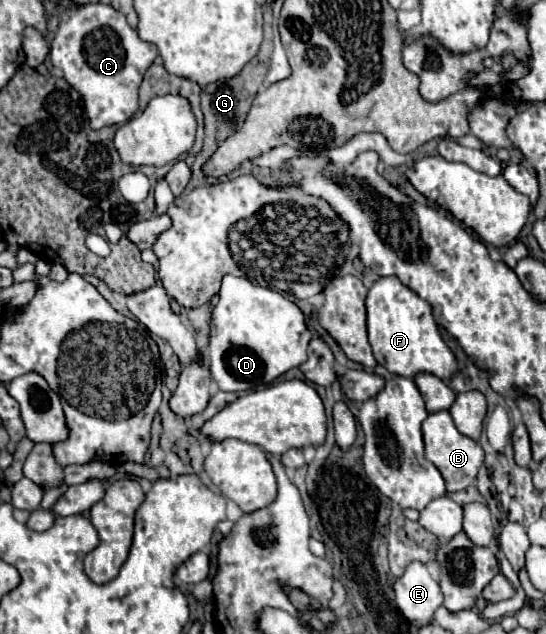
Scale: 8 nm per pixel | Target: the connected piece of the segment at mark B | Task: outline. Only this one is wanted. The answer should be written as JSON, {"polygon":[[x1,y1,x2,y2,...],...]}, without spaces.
{"polygon":[[449,411,431,413,423,421,423,441,425,441,425,457,439,469,449,493,461,491,475,483,477,471,483,465,483,449,473,439,469,439,457,431]]}

